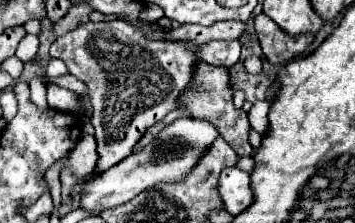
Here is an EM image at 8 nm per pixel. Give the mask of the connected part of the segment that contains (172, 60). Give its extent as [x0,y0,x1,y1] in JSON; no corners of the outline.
[51,20,241,172]

